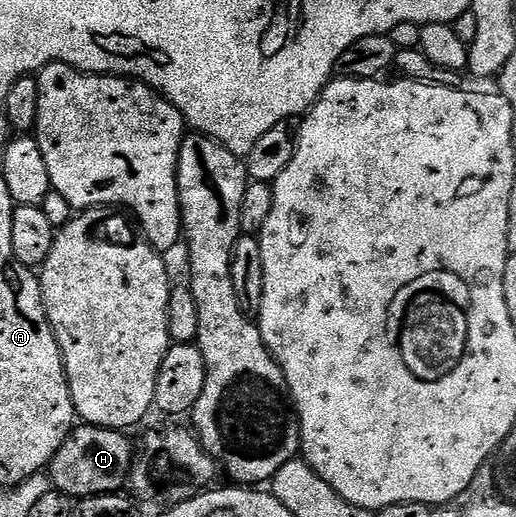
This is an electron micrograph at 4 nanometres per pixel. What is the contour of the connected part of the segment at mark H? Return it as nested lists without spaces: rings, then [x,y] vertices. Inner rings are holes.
[[[77,425],[46,467],[53,487],[74,500],[97,498],[99,494],[123,491],[134,457],[134,442],[132,446],[128,436],[127,433],[108,430],[104,426]]]

